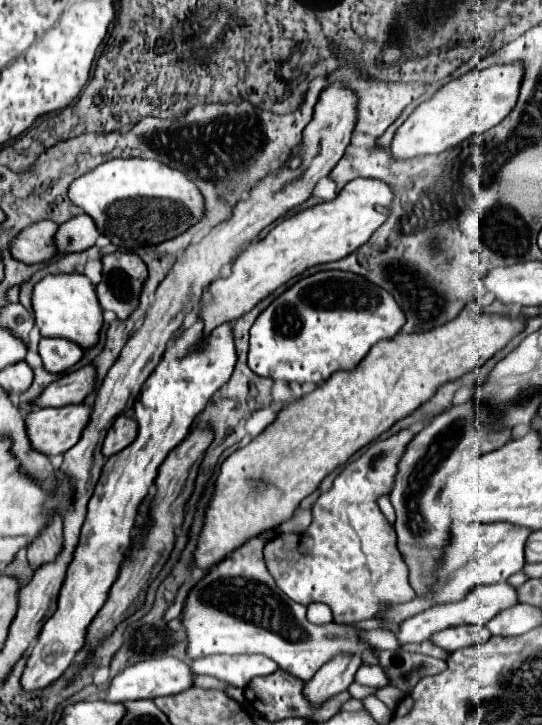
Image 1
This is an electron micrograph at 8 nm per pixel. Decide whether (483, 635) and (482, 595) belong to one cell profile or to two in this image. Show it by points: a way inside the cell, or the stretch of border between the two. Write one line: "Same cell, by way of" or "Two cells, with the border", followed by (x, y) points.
Two cells, with the border (430, 640), (430, 637), (435, 632), (443, 631), (448, 627), (457, 627), (458, 625), (465, 624), (487, 626)

